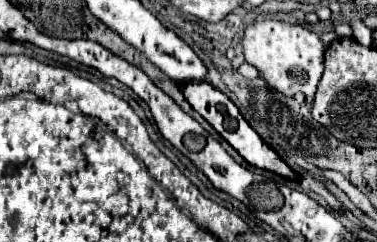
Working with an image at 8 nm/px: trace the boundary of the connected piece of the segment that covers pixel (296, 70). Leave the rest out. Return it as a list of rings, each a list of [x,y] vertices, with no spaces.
[[[264,19],[264,21],[254,21],[244,29],[242,45],[246,61],[260,71],[262,79],[270,87],[282,91],[284,95],[302,93],[306,97],[306,103],[312,103],[316,85],[324,71],[324,45],[316,33],[312,33],[302,25]]]

